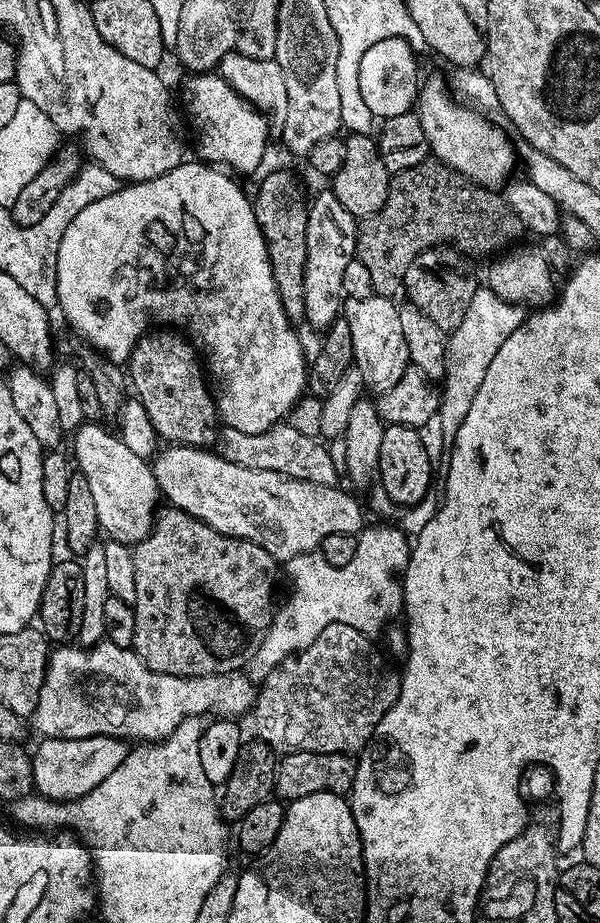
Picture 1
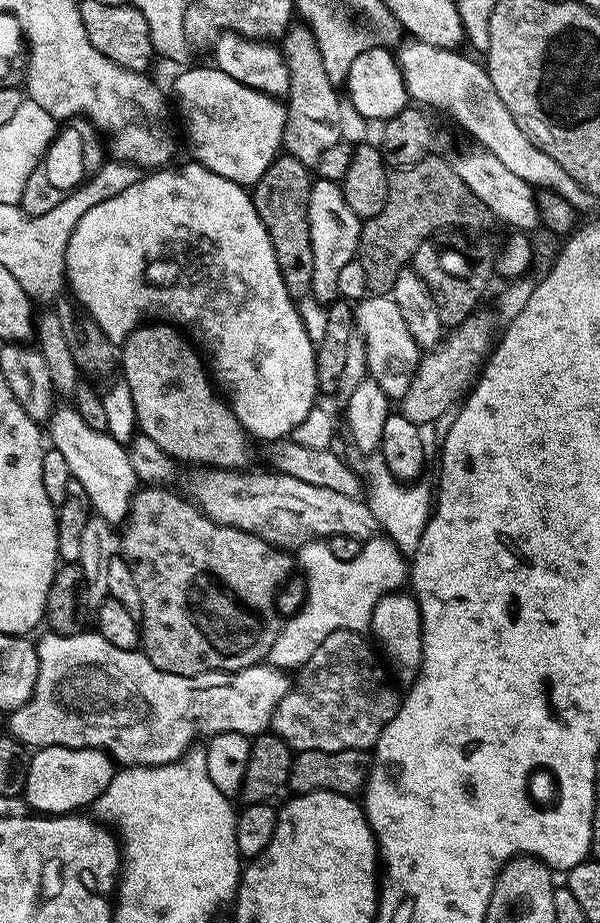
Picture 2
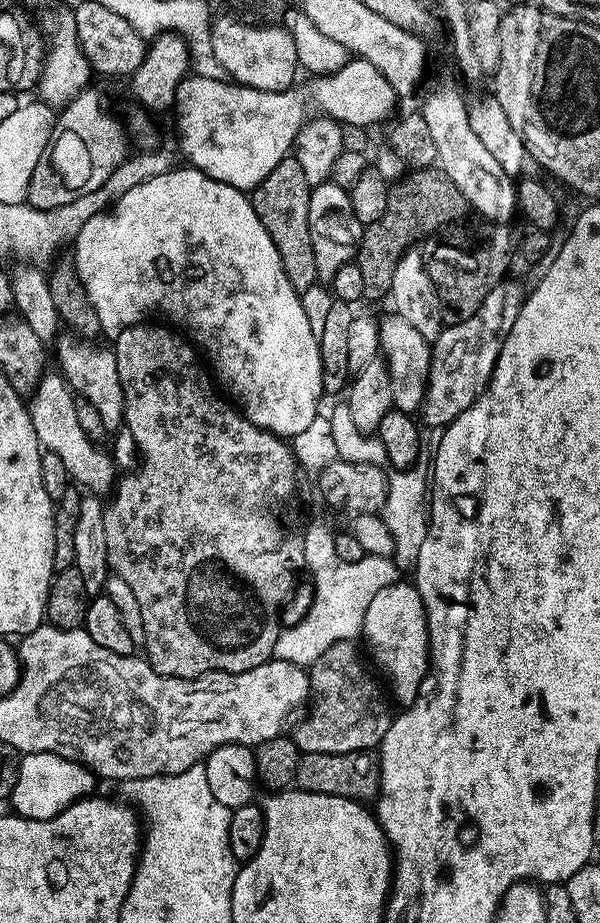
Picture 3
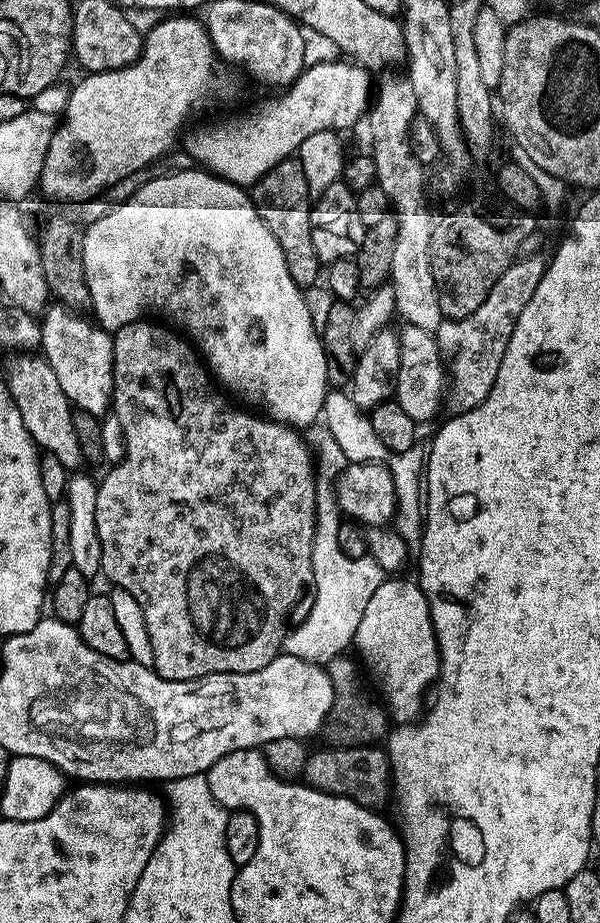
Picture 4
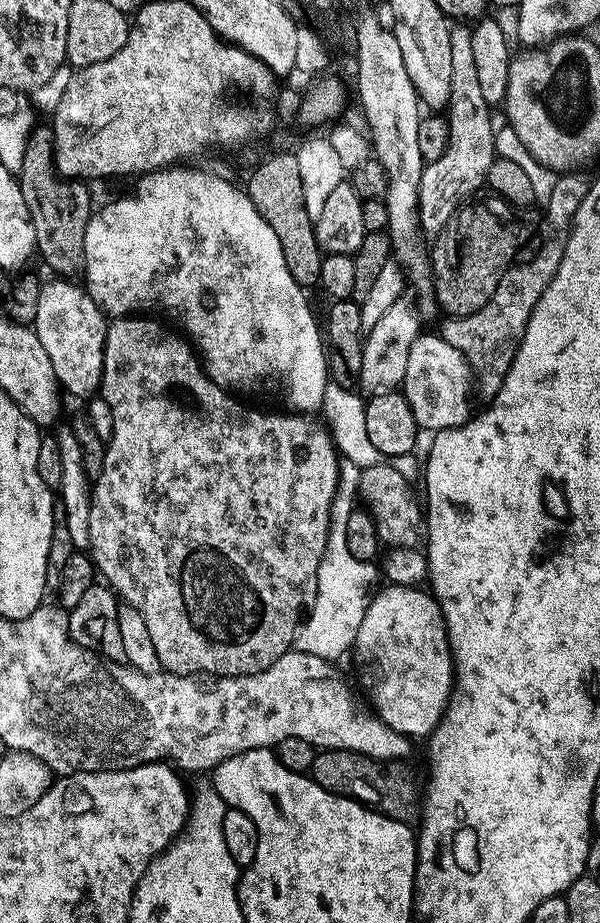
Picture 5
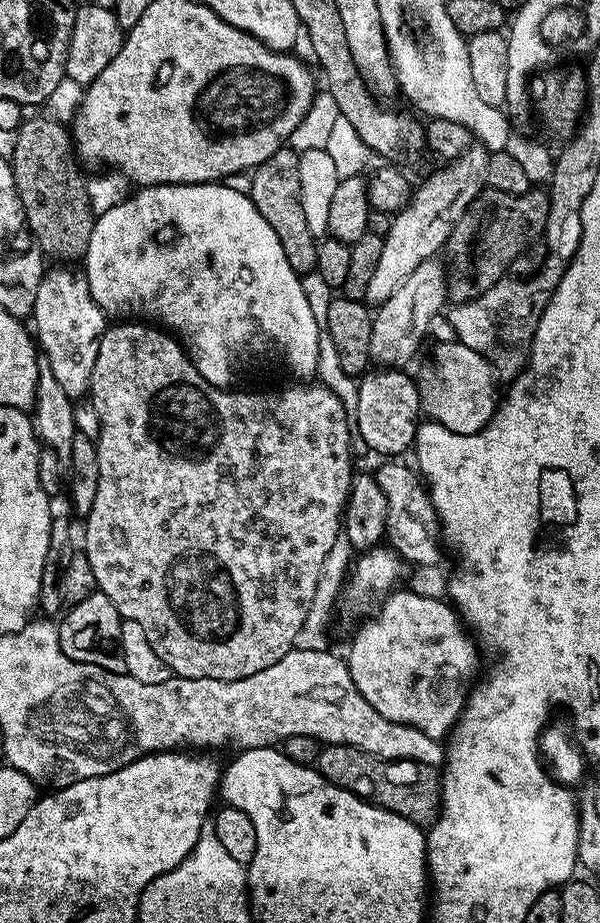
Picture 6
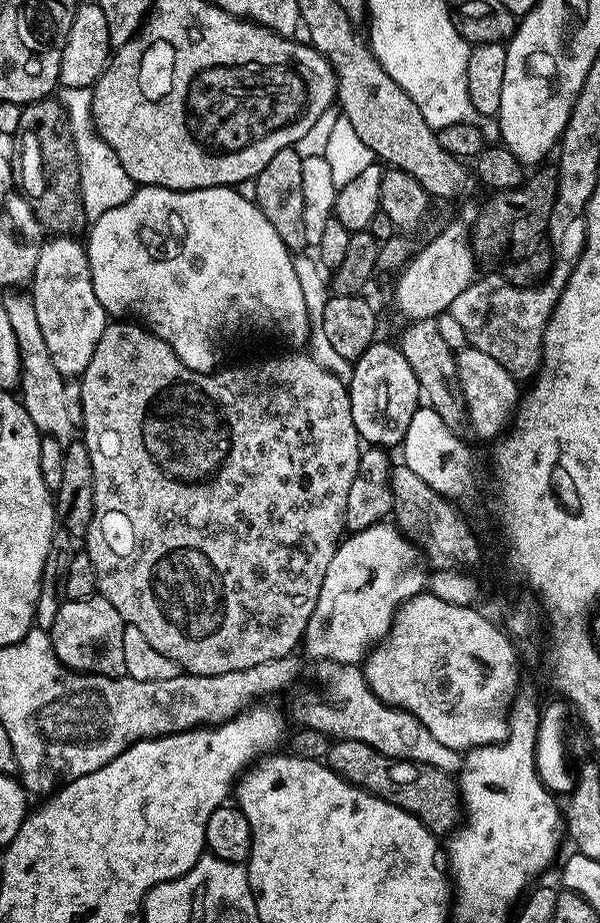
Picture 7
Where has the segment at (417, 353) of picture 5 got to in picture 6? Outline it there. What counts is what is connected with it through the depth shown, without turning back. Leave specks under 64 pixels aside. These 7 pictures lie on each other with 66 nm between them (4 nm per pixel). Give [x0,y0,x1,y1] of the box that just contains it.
[418,342,498,434]

